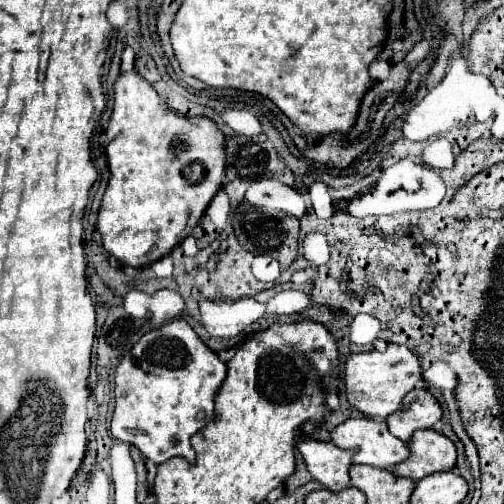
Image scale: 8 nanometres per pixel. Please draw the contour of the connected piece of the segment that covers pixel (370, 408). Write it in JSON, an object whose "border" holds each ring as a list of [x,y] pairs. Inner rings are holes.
{"border":[[[389,344],[385,352],[353,352],[345,364],[345,390],[349,404],[375,420],[385,420],[389,414],[393,414],[401,406],[401,398],[421,380],[419,356],[407,346]]]}

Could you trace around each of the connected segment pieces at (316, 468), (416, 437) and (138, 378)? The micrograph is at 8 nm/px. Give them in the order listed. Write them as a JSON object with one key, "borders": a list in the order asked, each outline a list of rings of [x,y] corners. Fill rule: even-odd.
{"borders":[[[[305,440],[299,444],[299,452],[305,458],[311,476],[331,492],[341,492],[351,484],[349,468],[353,450],[343,450],[333,442]]],[[[417,430],[409,442],[409,450],[411,456],[397,464],[393,474],[415,482],[433,472],[451,470],[457,462],[455,444],[435,430]]],[[[175,318],[159,330],[147,332],[133,346],[133,350],[123,356],[119,368],[115,370],[115,412],[111,418],[111,434],[121,442],[137,446],[141,454],[155,464],[163,464],[173,456],[183,456],[189,462],[195,462],[195,452],[189,438],[213,418],[215,394],[219,392],[225,374],[227,364],[201,342],[183,318]]]]}

